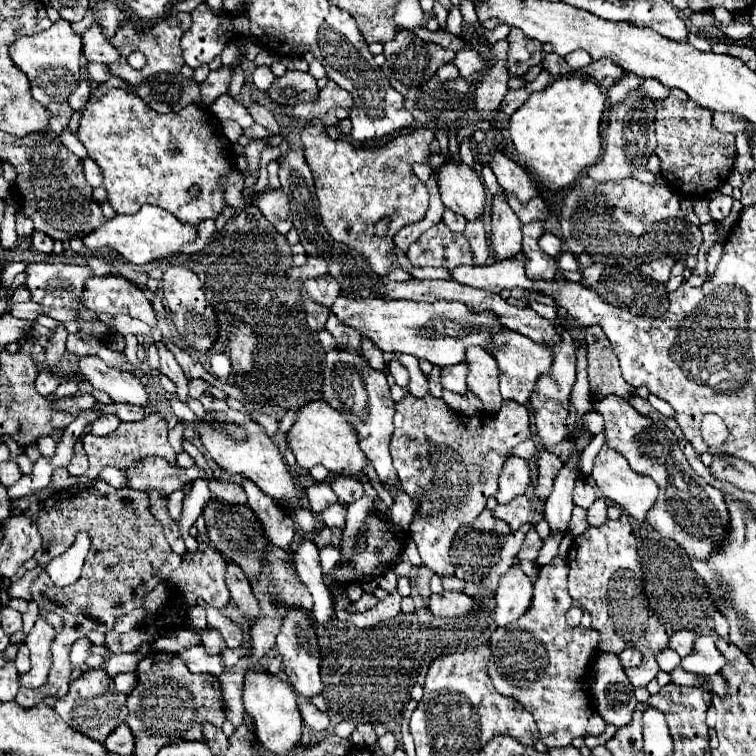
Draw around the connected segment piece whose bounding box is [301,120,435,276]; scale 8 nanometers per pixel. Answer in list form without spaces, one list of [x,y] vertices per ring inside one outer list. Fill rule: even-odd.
[[[321,120],[307,122],[305,128],[303,128],[303,132],[301,132],[301,142],[303,142],[303,148],[305,148],[305,158],[309,162],[313,178],[315,178],[317,198],[319,198],[319,206],[321,206],[319,214],[321,214],[321,220],[323,220],[327,232],[337,242],[353,248],[363,258],[367,258],[371,270],[375,274],[379,274],[379,276],[389,274],[391,268],[393,268],[395,256],[389,256],[391,248],[393,248],[393,236],[403,226],[419,222],[421,218],[425,218],[425,212],[429,208],[429,192],[427,192],[425,184],[417,176],[413,178],[411,166],[415,162],[427,162],[427,158],[429,158],[429,144],[431,144],[433,138],[435,138],[435,134],[429,128],[415,128],[413,132],[401,134],[397,138],[391,138],[383,146],[359,148],[359,146],[353,146],[351,142],[347,142],[347,140],[333,140],[333,138],[329,138],[327,126]],[[381,218],[391,218],[389,232],[385,236],[377,236],[375,234],[375,224]]]

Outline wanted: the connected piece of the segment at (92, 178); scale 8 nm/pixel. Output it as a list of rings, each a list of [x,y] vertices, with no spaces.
[[[89,156],[83,160],[83,168],[85,168],[85,178],[87,182],[95,188],[95,186],[101,186],[103,184],[103,174],[101,174],[101,168],[97,166],[95,160],[91,160]]]

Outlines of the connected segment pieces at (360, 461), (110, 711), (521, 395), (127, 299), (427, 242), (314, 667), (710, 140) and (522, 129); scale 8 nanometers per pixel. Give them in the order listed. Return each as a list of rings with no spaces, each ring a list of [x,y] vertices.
[[[313,400],[299,408],[295,424],[285,434],[285,442],[291,448],[297,464],[305,470],[315,464],[323,464],[333,474],[359,476],[367,464],[365,454],[357,446],[357,434],[353,434],[353,428],[349,428],[341,414],[325,400]]]
[[[95,666],[95,668],[85,670],[81,674],[81,678],[71,682],[67,696],[55,704],[55,712],[73,730],[83,732],[87,738],[93,738],[97,742],[105,742],[105,738],[113,732],[113,728],[117,728],[121,722],[125,722],[125,716],[127,716],[125,700],[127,700],[127,694],[121,694],[115,690],[115,684],[107,676],[105,666]]]
[[[497,330],[491,336],[491,344],[485,348],[499,366],[499,388],[501,396],[505,400],[515,400],[519,404],[529,404],[529,394],[533,392],[533,386],[537,382],[537,374],[543,374],[549,370],[549,350],[545,350],[543,344],[537,344],[523,334],[515,334],[513,330]]]
[[[87,278],[81,294],[81,306],[91,308],[99,314],[127,314],[143,320],[149,326],[157,326],[157,318],[149,300],[135,284],[125,278]]]
[[[443,222],[431,226],[413,242],[405,256],[413,266],[441,266],[453,268],[459,264],[473,264],[473,252],[461,232],[451,232]]]
[[[291,608],[291,610],[281,610],[285,614],[285,622],[277,634],[277,652],[283,658],[283,668],[287,674],[289,684],[303,694],[305,698],[313,698],[323,692],[323,684],[319,678],[319,646],[317,646],[317,632],[311,628],[307,614],[301,608]]]
[[[671,90],[665,100],[657,100],[657,150],[661,162],[661,176],[667,186],[689,198],[703,198],[709,192],[721,188],[731,170],[735,158],[735,138],[733,134],[721,134],[713,130],[713,112],[697,106],[681,90]]]
[[[559,78],[541,92],[533,92],[511,116],[509,132],[517,150],[517,162],[525,172],[549,190],[571,186],[593,166],[601,154],[601,114],[605,94],[587,78]]]

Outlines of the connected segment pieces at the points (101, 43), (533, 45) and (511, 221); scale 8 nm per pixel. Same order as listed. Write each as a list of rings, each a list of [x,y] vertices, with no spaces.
[[[95,24],[85,28],[81,38],[83,38],[83,44],[85,44],[85,58],[89,62],[111,64],[111,62],[117,62],[121,58],[117,54],[117,50],[113,50],[113,46],[109,46],[109,40],[101,34],[101,30],[97,30]]]
[[[511,30],[511,50],[507,58],[507,70],[511,76],[523,76],[531,66],[541,64],[543,50],[541,42],[533,42],[521,34],[521,30]]]
[[[505,194],[493,198],[491,214],[491,250],[497,262],[511,260],[521,254],[521,222],[509,210]]]

